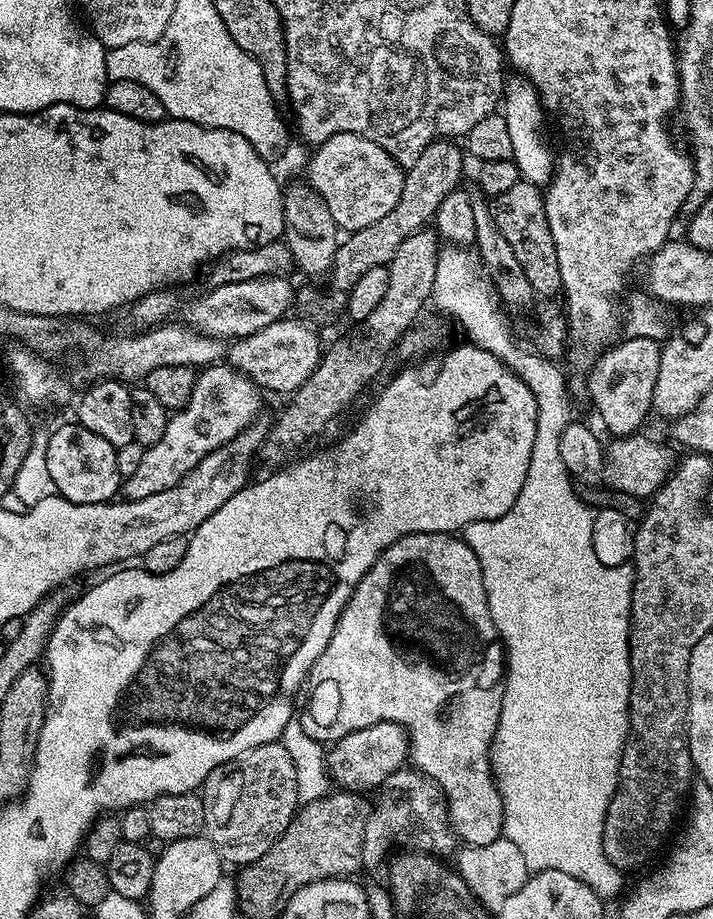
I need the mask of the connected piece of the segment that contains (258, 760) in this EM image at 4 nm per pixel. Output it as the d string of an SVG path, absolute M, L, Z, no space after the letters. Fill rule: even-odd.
M279 742L254 746L254 750L246 750L246 754L238 754L230 762L210 770L202 785L204 798L204 831L203 835L217 848L217 852L224 862L243 866L252 864L290 826L296 817L298 805L301 803L298 794L298 774L294 770L294 761L290 754L286 754L286 746Z

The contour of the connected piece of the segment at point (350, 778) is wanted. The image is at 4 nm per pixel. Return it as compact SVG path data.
M378 722L362 730L354 730L327 749L328 775L337 789L346 792L371 793L380 787L390 774L409 763L408 732L394 722Z

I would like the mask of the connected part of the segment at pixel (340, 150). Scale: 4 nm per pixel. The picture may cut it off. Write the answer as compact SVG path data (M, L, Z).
M334 134L313 152L316 153L308 164L306 180L322 198L326 210L330 210L337 229L348 234L357 232L394 210L402 194L405 169L378 142L358 134Z

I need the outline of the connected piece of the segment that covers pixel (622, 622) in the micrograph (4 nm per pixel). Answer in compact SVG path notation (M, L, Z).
M464 246L441 247L438 258L438 270L434 274L434 290L432 291L431 303L437 304L448 316L453 316L458 323L464 327L468 334L467 339L475 344L477 348L494 354L510 369L530 390L536 395L538 402L538 430L534 434L534 450L530 450L530 470L526 470L526 482L522 482L522 494L510 506L502 518L474 522L462 530L462 538L478 554L478 562L482 566L482 578L486 586L486 598L490 602L490 614L494 618L497 637L502 641L503 651L506 653L506 675L502 680L502 714L498 718L498 730L492 739L492 774L496 777L496 785L502 794L502 806L504 807L504 831L503 839L514 842L522 858L526 858L526 866L529 873L541 872L542 870L562 870L562 874L571 874L578 878L578 882L586 882L594 894L598 894L601 900L611 901L611 896L619 897L625 891L625 873L606 858L602 846L602 834L604 823L610 802L616 793L616 787L620 781L620 763L624 753L624 743L628 737L628 703L630 702L630 690L632 689L632 659L630 658L630 646L628 645L628 633L632 630L632 577L633 569L628 564L614 566L603 565L594 554L594 546L591 544L591 531L594 529L594 512L588 509L588 504L576 493L577 485L572 476L566 470L566 462L562 462L562 430L573 419L572 404L568 401L568 388L564 385L564 372L559 368L555 359L541 356L539 351L531 347L523 348L516 341L514 333L508 329L508 320L504 317L505 309L496 292L495 286L485 275L485 268L475 251Z

